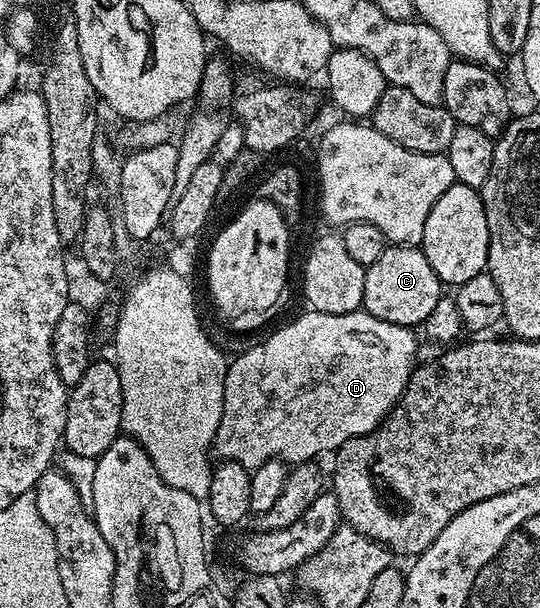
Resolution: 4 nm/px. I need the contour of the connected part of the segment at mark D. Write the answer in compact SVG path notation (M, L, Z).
M312 308L306 311L228 363L223 416L215 439L216 457L218 454L226 463L246 468L274 460L308 463L313 460L309 458L336 452L347 440L370 434L401 399L415 369L419 343L410 327L379 320L363 308L346 314L328 314Z

